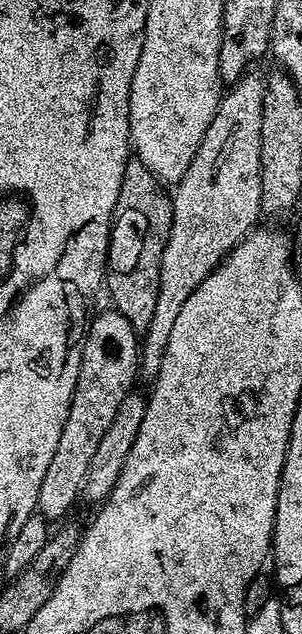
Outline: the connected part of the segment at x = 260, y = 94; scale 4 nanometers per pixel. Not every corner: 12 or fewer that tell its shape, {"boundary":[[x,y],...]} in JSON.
{"boundary":[[267,77],[225,89],[172,192],[156,311],[152,382],[192,290],[263,215]]}

